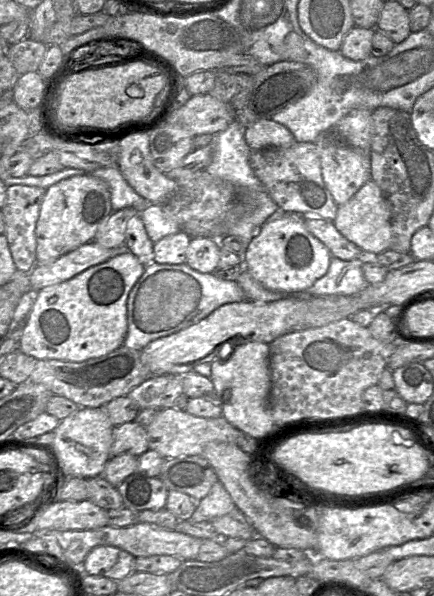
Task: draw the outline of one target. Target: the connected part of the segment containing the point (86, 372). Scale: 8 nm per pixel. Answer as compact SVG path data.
M120 346L97 358L82 362L37 360L27 382L44 385L51 393L75 402L79 407L101 408L114 398L127 396L136 386L155 375L140 359L141 351Z

